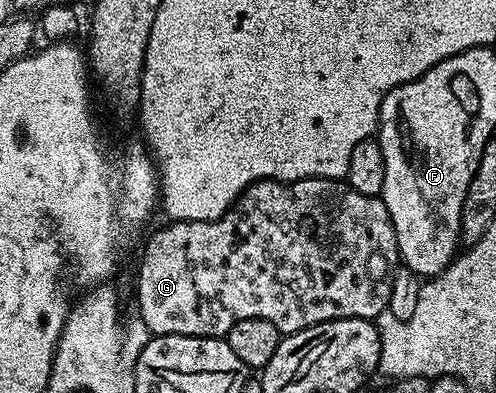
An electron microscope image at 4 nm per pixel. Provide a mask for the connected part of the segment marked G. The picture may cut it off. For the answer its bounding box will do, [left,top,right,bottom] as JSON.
[136,178,398,338]

